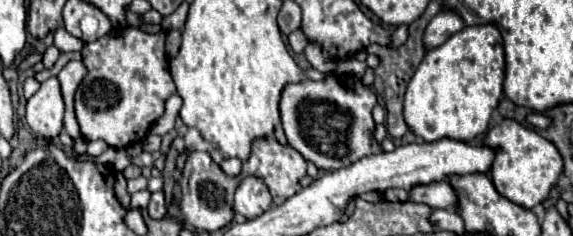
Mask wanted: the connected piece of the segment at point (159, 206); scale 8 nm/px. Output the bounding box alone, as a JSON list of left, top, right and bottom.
[148,192,168,218]

